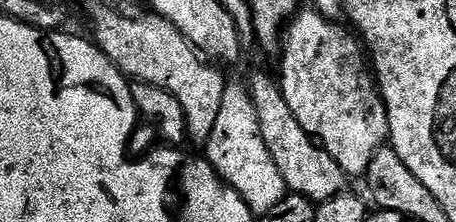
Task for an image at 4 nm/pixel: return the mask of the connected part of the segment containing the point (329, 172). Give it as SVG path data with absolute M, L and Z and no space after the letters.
M254 74L248 81L248 93L256 108L260 136L264 136L272 160L276 160L276 168L280 168L280 176L284 176L287 191L309 198L315 204L343 193L347 189L348 176L340 164L336 164L336 160L332 160L332 156L328 156L328 152L317 145L308 132L304 132L304 128L300 128L296 116L292 116L292 108L288 108L288 100L284 100L281 85L266 74Z

